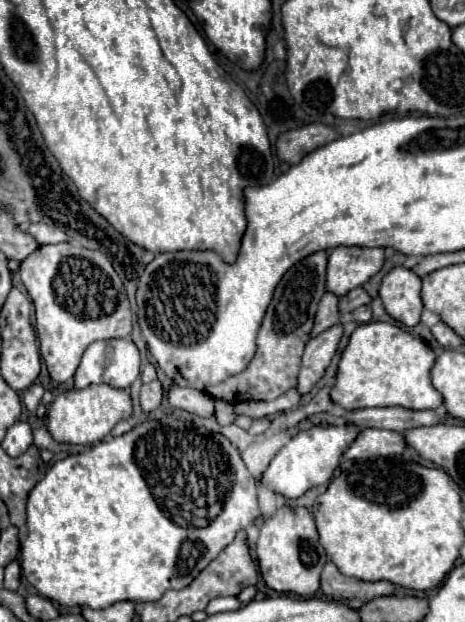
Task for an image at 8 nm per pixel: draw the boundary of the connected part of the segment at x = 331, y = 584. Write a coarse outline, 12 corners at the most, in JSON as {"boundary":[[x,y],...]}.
{"boundary":[[327,562],[321,590],[329,598],[361,598],[369,602],[391,596],[391,582],[347,578]]}

